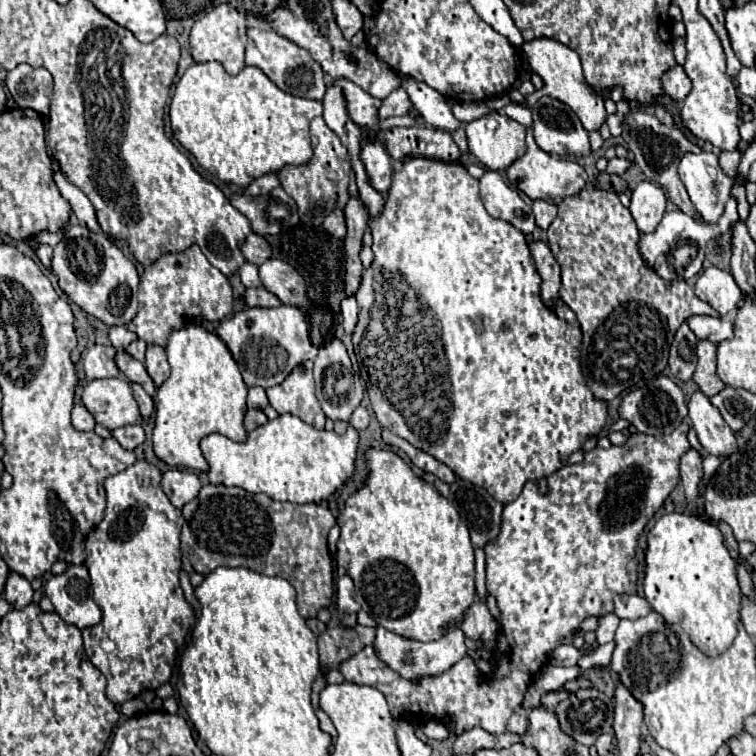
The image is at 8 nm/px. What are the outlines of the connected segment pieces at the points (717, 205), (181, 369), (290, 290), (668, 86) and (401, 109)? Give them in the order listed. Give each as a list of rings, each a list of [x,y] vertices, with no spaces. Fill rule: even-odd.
[[[699,152],[699,154],[685,154],[685,158],[679,164],[679,176],[689,192],[689,198],[695,206],[695,212],[701,216],[703,224],[715,224],[719,222],[727,200],[731,198],[733,178],[729,178],[723,168],[719,166],[719,156],[713,152]]]
[[[197,322],[171,330],[165,350],[171,364],[171,376],[157,390],[153,450],[155,456],[169,466],[205,472],[207,462],[199,448],[203,436],[219,432],[237,442],[245,440],[243,414],[247,410],[247,386],[227,344]]]
[[[269,258],[259,266],[259,278],[263,286],[283,304],[299,306],[305,302],[305,280],[287,262]]]
[[[675,66],[667,74],[663,74],[661,82],[663,82],[663,92],[675,102],[681,102],[691,92],[691,80],[687,78],[683,66]]]
[[[395,88],[381,104],[379,108],[379,116],[381,118],[389,118],[389,116],[405,116],[413,110],[413,104],[405,92],[405,88]]]

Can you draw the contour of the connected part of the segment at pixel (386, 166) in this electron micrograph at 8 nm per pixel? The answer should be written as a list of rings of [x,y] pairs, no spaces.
[[[369,142],[367,146],[363,146],[359,156],[361,156],[361,162],[365,166],[365,172],[367,172],[371,186],[377,192],[387,192],[391,186],[393,168],[391,168],[391,158],[385,152],[385,148],[377,142]]]

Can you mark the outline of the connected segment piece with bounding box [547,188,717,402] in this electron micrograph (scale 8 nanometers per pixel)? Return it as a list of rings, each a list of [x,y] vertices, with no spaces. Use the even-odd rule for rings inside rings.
[[[583,188],[577,194],[563,198],[557,218],[547,228],[547,236],[549,248],[561,266],[561,300],[577,314],[583,332],[579,356],[581,372],[597,400],[611,402],[621,392],[641,388],[661,376],[667,366],[669,346],[675,338],[677,328],[695,314],[717,316],[717,312],[707,302],[701,302],[695,296],[693,288],[683,280],[665,282],[641,262],[641,256],[637,254],[639,230],[633,222],[631,212],[619,202],[615,192]]]

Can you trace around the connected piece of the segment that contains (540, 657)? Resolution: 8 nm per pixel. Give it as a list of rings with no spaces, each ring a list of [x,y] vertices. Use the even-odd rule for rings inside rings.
[[[683,422],[669,436],[631,434],[623,446],[611,446],[607,450],[597,446],[587,452],[579,464],[563,466],[547,476],[545,494],[539,492],[539,484],[535,480],[529,480],[523,486],[523,492],[513,502],[505,504],[499,536],[483,548],[487,556],[487,590],[497,600],[499,616],[495,620],[501,626],[495,650],[497,664],[489,678],[483,680],[475,660],[465,656],[439,676],[421,676],[417,680],[407,680],[399,672],[391,670],[377,656],[377,650],[373,646],[365,646],[359,654],[341,664],[339,670],[345,680],[381,690],[387,698],[393,718],[397,720],[413,724],[439,720],[455,736],[475,726],[491,734],[503,734],[507,730],[509,716],[523,704],[527,686],[543,670],[547,660],[551,660],[553,650],[561,644],[571,644],[585,618],[611,614],[613,598],[617,594],[635,594],[637,538],[679,482],[679,458],[691,448],[687,432],[689,424]]]

